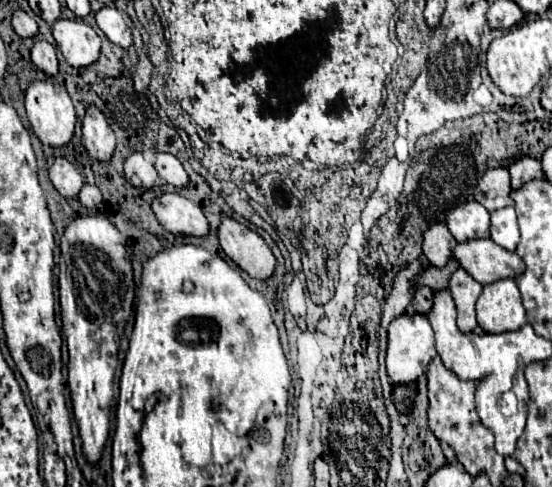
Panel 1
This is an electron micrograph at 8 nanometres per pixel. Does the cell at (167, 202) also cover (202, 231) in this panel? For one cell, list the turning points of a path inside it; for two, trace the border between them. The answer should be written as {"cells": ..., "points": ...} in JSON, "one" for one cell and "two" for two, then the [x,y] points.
{"cells":"one","points":[[190,210]]}

